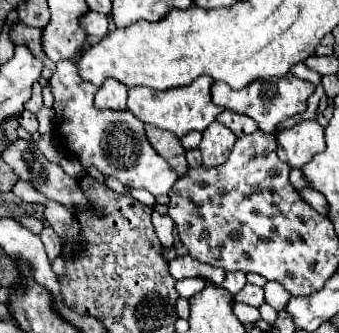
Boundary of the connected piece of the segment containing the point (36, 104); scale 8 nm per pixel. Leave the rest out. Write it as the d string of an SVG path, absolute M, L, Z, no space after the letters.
M34 84L32 96L30 96L30 100L24 104L24 108L30 110L30 112L34 112L34 114L38 114L38 110L42 108L42 86L40 86L40 84Z

